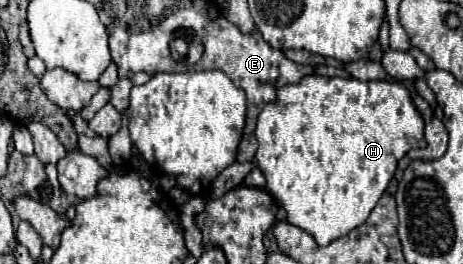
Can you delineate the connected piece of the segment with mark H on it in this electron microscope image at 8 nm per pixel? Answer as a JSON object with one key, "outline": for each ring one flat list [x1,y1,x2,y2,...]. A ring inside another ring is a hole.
{"outline":[[305,75,299,83,295,85,285,85,277,91,277,101,269,103,263,107,263,111,257,117,257,129,255,129,255,137,259,141,259,149,255,153,257,159,257,167,261,169,261,173,267,179,267,191,287,209,287,221,301,227,303,231,311,233,317,241,319,247,329,245,331,241,347,235,349,231,353,231,355,227,359,227,361,223,367,221,369,213,373,211,373,207,377,205,377,201,381,199,383,191,387,189,395,169,397,169,397,161,413,147,423,147,427,145,423,141,423,117,417,111,417,107,413,105,411,93,403,83,397,81,359,81,359,79,345,79,345,77,323,77,323,75]]}

